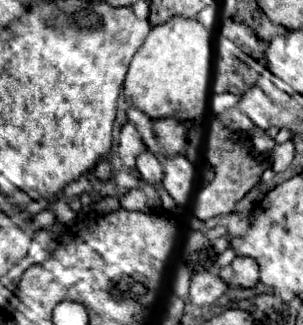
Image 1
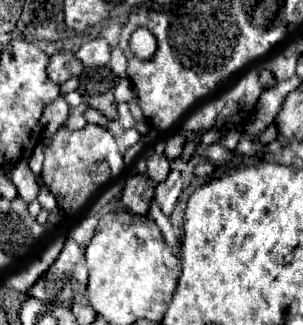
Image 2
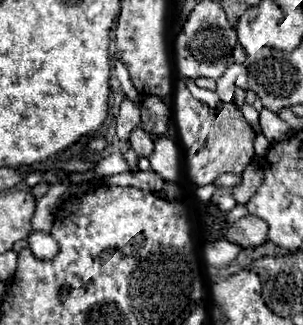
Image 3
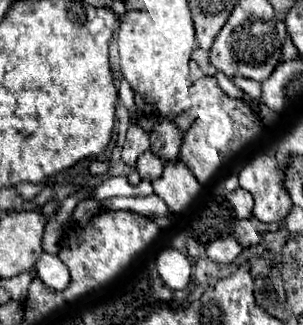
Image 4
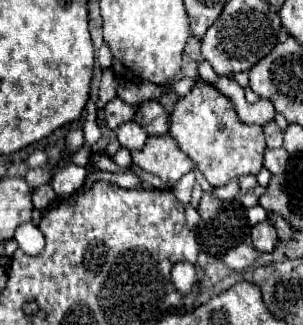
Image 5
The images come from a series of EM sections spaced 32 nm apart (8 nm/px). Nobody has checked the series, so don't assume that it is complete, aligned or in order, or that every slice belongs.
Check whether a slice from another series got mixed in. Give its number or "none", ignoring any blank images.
none

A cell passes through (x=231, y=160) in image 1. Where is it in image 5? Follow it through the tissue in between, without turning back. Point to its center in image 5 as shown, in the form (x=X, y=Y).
(x=205, y=124)

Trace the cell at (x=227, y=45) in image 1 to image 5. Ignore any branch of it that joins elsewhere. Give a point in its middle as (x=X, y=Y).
(x=247, y=31)

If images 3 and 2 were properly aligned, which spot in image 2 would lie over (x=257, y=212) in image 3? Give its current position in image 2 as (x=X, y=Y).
(x=49, y=86)

